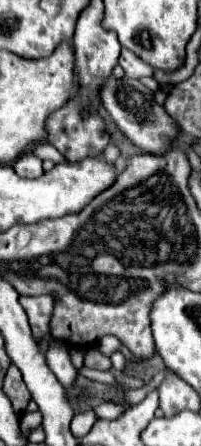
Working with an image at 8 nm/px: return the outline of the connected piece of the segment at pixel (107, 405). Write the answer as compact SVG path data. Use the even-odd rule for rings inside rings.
M104 402L104 404L96 406L94 412L96 412L96 418L114 420L114 418L118 418L118 414L124 412L124 406L120 406L120 404L116 404L116 402Z

